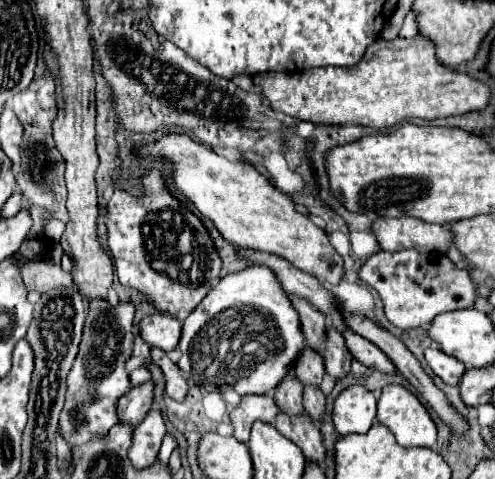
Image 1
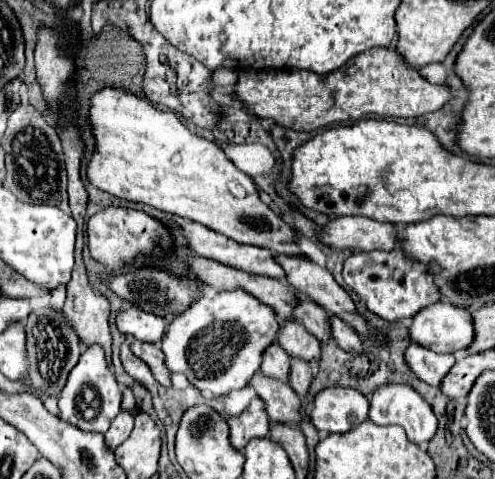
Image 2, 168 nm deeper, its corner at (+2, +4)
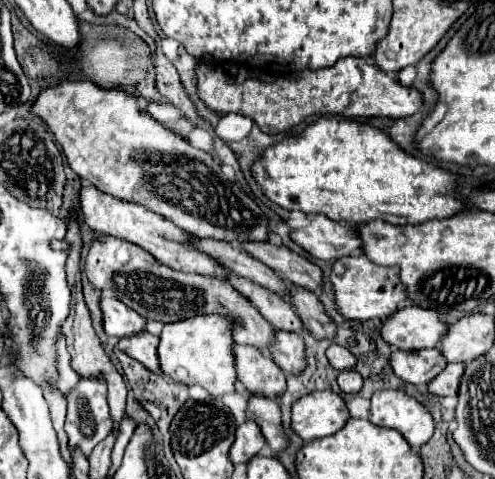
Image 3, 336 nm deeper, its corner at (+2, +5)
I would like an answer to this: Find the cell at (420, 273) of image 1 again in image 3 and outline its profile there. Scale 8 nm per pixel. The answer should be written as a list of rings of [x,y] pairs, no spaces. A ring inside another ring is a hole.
[[[344,256],[334,262],[330,280],[336,290],[336,306],[338,310],[350,320],[372,320],[380,318],[386,320],[394,314],[400,306],[408,304],[406,300],[406,286],[402,286],[398,278],[398,268],[386,268],[370,262],[370,258],[360,256]]]

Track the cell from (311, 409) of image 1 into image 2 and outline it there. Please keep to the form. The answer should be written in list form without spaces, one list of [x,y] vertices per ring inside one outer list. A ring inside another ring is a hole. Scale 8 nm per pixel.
[[[292,357],[290,359],[290,387],[300,395],[304,397],[308,387],[310,387],[310,381],[312,381],[312,367],[306,359],[298,359],[298,357]]]

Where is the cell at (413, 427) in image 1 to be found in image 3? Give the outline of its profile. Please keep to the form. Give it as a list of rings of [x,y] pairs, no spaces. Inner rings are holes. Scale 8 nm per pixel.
[[[378,390],[372,396],[368,420],[402,432],[414,452],[434,434],[434,420],[428,408],[402,390]]]

